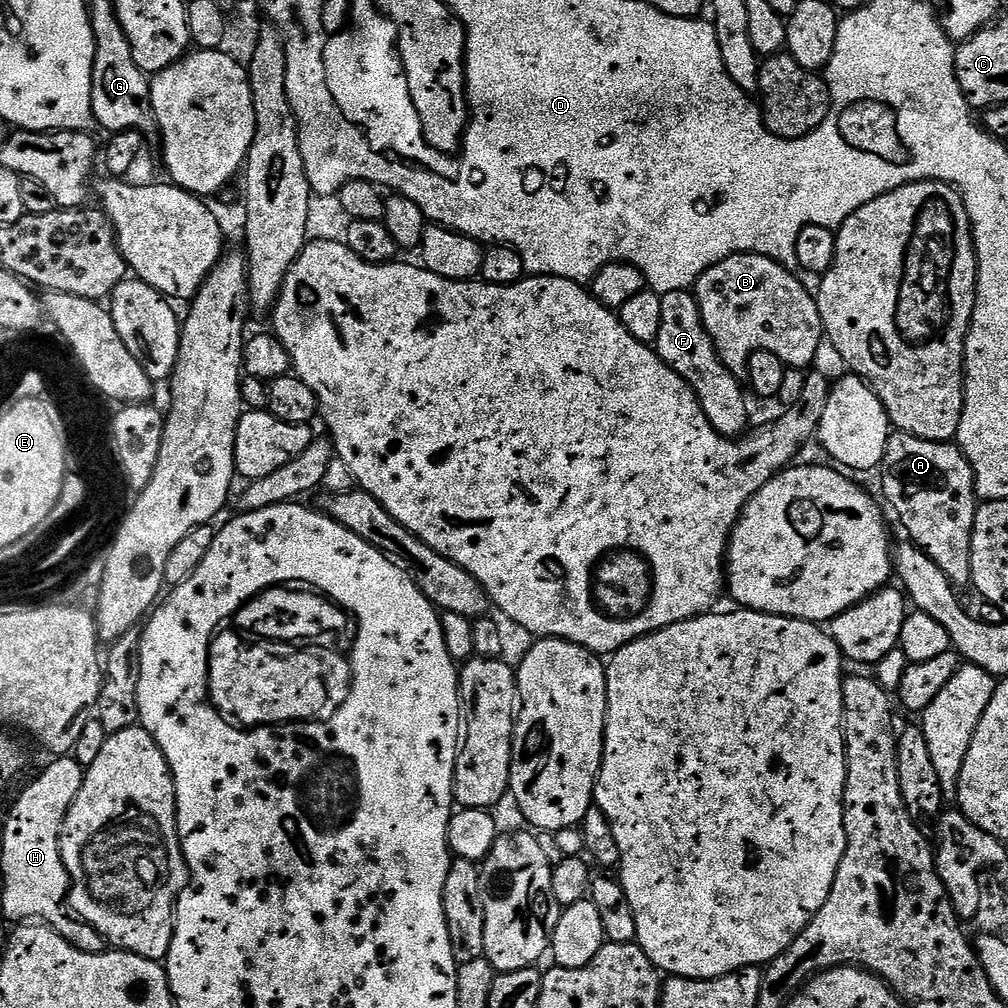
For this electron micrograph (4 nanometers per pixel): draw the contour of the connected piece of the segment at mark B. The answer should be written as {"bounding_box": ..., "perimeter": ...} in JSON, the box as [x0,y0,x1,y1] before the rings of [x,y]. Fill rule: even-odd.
{"bounding_box":[694,254,825,374],"perimeter":[[[741,254],[738,256],[731,256],[722,262],[718,262],[710,270],[706,270],[704,273],[702,273],[699,280],[696,281],[694,285],[694,295],[696,297],[696,301],[698,302],[698,306],[700,307],[702,322],[706,326],[706,330],[714,342],[718,358],[724,363],[725,366],[727,366],[727,368],[731,370],[732,373],[736,374],[741,370],[747,369],[750,354],[754,354],[758,350],[766,350],[770,354],[778,354],[780,361],[788,368],[798,368],[804,370],[809,366],[812,366],[807,366],[807,364],[812,364],[815,362],[816,355],[818,355],[820,352],[820,340],[822,344],[822,341],[825,339],[824,323],[818,314],[818,306],[816,305],[815,295],[813,295],[813,293],[810,291],[810,288],[808,292],[807,286],[795,276],[796,274],[797,273],[795,271],[783,268],[781,264],[776,264],[770,258],[766,258],[765,256]]]}

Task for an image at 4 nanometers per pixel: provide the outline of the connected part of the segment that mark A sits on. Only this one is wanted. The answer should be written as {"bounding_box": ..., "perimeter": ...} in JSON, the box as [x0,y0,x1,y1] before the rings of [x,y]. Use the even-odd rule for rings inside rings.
{"bounding_box":[878,430,978,590],"perimeter":[[[896,430],[889,435],[886,442],[886,454],[883,464],[878,469],[878,475],[880,488],[888,499],[887,507],[896,511],[901,526],[908,531],[907,539],[918,545],[931,560],[938,562],[942,574],[946,574],[953,586],[960,590],[964,587],[967,589],[972,582],[970,554],[978,497],[976,477],[972,474],[970,462],[964,457],[964,451],[952,442],[927,440]]]}

